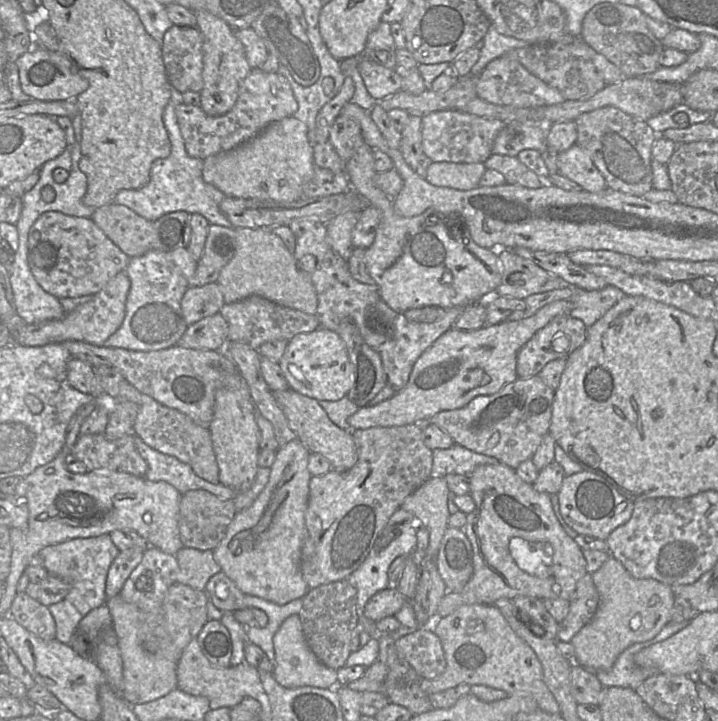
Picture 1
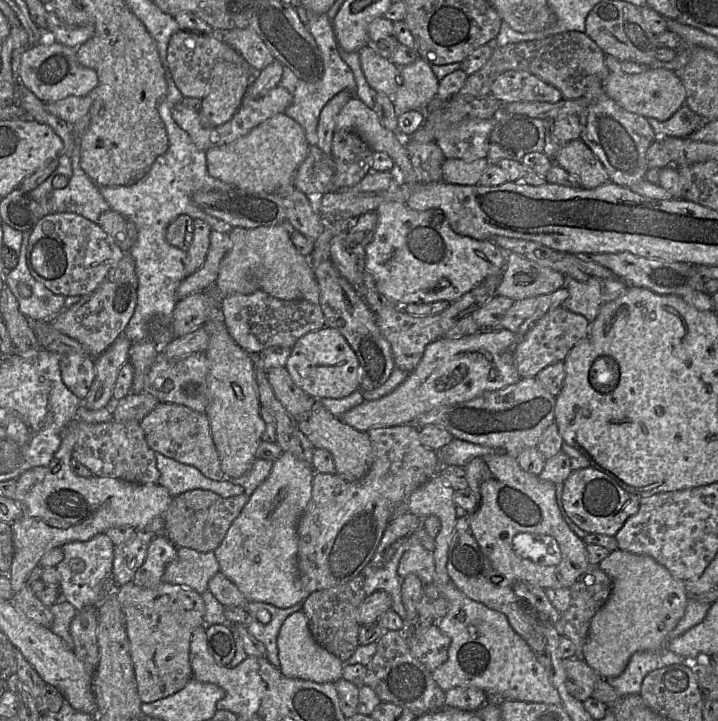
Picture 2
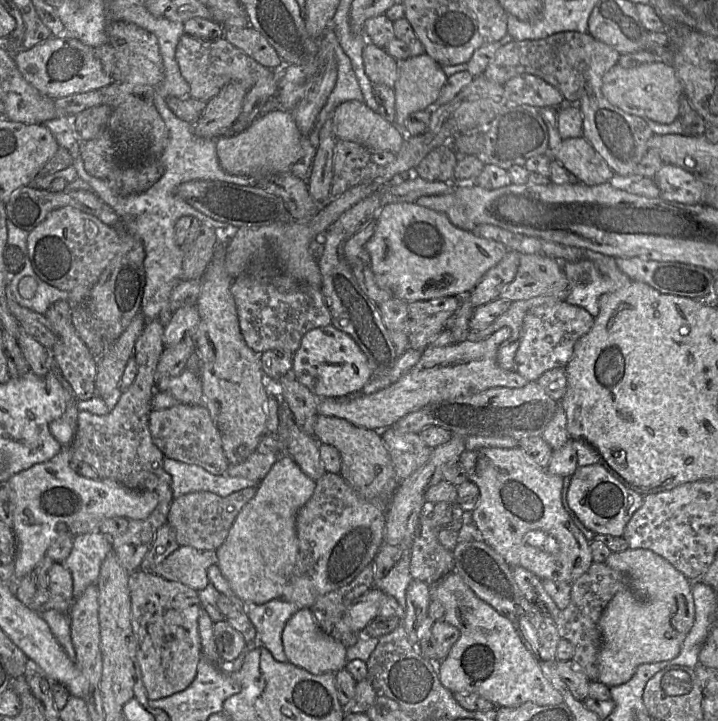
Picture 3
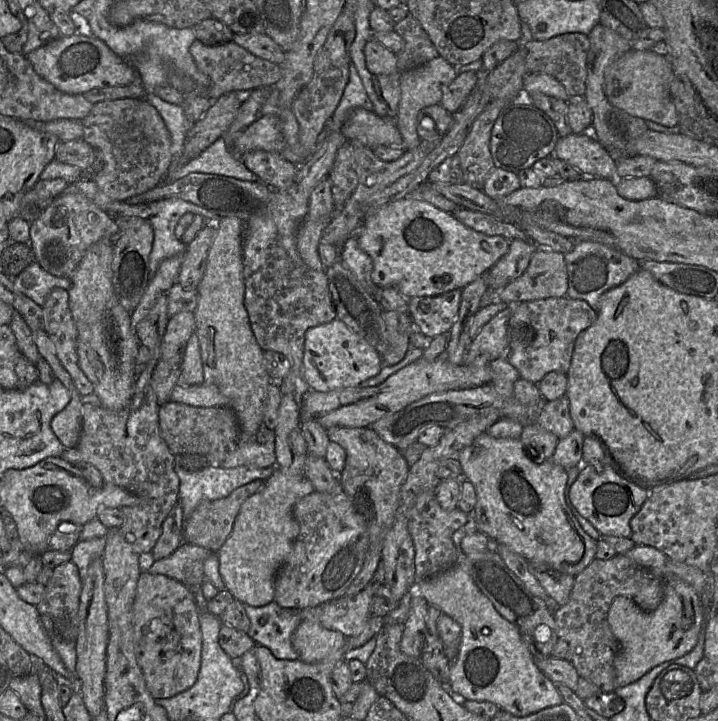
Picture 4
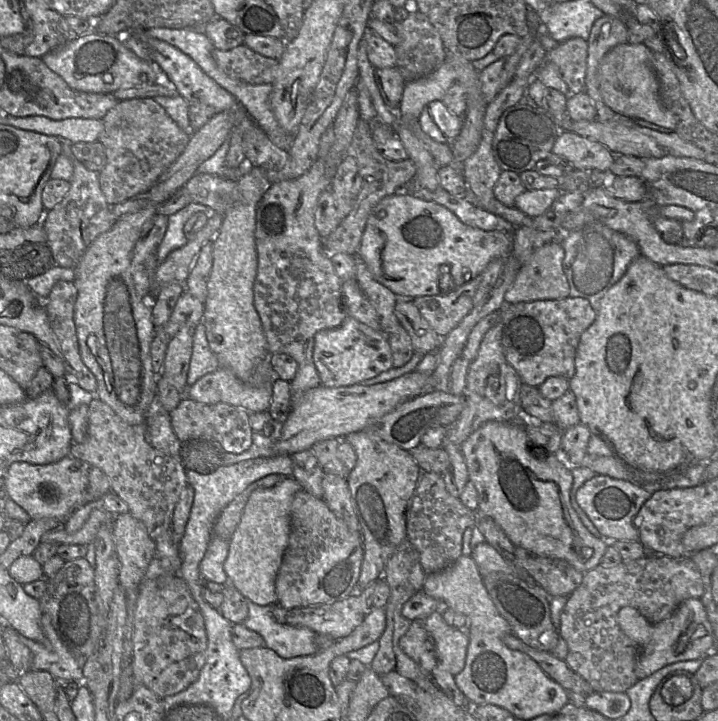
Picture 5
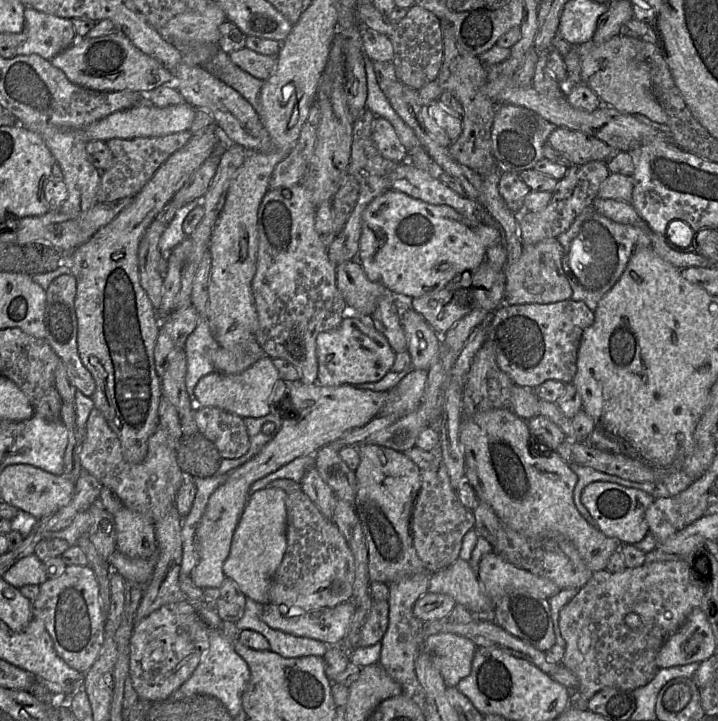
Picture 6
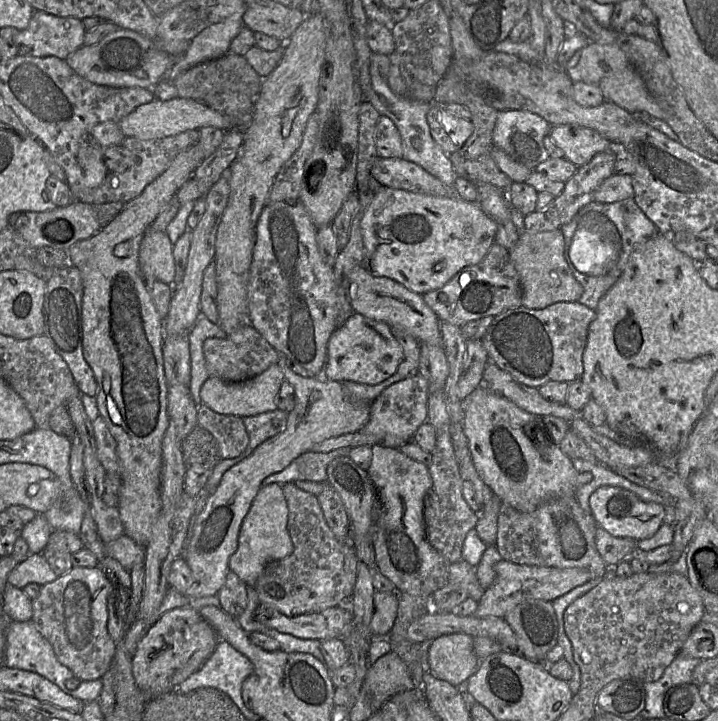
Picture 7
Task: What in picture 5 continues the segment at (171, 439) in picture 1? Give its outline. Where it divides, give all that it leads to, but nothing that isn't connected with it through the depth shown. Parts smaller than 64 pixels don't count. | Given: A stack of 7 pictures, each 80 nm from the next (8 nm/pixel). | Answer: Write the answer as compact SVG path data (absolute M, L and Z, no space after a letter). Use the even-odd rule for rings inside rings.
M183 397L169 413L172 429L181 445L188 441L203 440L210 442L217 451L232 454L244 452L252 443L249 415L248 411L229 404L205 405L188 397Z

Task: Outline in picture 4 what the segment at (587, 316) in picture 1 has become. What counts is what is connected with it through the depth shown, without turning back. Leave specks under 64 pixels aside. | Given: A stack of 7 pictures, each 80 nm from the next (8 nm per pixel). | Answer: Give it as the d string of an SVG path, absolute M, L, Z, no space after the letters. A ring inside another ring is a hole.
M575 241L574 248L564 255L568 276L566 297L584 300L597 313L602 294L624 283L640 268L640 262L636 259L614 247L593 241Z

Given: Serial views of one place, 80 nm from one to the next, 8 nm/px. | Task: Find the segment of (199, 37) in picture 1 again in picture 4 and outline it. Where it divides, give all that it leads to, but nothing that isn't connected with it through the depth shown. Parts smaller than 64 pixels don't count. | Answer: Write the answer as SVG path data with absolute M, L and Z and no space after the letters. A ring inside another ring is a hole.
M197 39L191 44L189 52L199 71L211 81L207 94L210 100L230 92L246 94L257 88L273 87L281 78L278 64L258 58L234 42L209 46Z

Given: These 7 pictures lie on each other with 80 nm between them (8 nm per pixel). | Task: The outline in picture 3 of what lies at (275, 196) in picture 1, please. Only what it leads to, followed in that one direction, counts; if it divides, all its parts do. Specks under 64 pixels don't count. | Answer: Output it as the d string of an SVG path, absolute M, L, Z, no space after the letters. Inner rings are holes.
M274 110L260 116L245 131L236 135L225 135L216 140L216 152L221 168L229 174L243 176L257 183L270 175L290 172L291 167L302 156L302 133L291 112Z

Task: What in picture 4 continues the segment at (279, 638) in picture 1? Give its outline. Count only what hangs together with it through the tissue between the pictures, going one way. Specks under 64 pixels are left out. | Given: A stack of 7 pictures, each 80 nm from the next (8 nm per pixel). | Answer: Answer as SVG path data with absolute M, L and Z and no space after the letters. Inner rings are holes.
M303 619L291 637L298 659L309 664L320 662L339 649L346 649L346 640L342 633L326 629L310 619Z

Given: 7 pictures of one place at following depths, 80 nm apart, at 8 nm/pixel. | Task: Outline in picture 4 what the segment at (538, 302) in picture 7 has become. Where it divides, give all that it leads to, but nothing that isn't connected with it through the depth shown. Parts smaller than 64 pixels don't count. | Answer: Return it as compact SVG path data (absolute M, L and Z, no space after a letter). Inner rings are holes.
M538 248L526 270L496 294L506 304L565 297L568 276L565 255L546 248Z

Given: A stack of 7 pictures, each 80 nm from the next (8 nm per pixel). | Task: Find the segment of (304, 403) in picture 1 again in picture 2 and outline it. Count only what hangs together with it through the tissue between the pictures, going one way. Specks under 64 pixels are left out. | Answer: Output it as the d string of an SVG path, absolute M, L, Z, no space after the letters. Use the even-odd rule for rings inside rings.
M316 400L309 414L298 422L298 427L315 448L325 449L332 454L336 473L340 476L360 479L369 471L373 449L367 432L356 430L335 417L319 400Z

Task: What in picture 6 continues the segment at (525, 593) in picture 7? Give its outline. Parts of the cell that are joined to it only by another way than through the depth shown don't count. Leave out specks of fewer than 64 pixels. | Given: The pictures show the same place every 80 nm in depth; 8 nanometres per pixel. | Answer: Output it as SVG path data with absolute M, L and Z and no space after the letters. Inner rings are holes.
M494 551L490 552L490 553L487 553L487 554L484 554L479 562L479 572L478 572L478 579L481 583L481 586L483 587L483 590L486 594L486 596L489 598L489 600L491 601L491 603L493 604L493 609L494 609L494 604L502 597L504 596L505 594L509 593L509 592L512 592L512 591L515 591L515 590L518 590L518 591L527 591L535 596L538 596L540 598L546 598L546 599L549 599L550 597L556 595L557 593L559 593L562 589L557 586L554 582L552 582L551 580L547 579L547 578L544 578L544 577L540 577L540 576L537 576L527 570L524 570L524 569L521 569L521 568L518 568L516 567L515 565L505 561L503 558L501 558L500 556L498 556Z

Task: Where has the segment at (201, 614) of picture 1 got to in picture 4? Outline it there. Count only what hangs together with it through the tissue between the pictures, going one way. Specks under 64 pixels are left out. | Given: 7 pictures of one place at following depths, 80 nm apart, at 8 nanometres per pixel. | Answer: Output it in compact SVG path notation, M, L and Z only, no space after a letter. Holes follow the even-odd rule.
M143 569L133 605L133 630L137 663L154 699L170 698L195 684L201 666L202 633L191 589L178 580Z

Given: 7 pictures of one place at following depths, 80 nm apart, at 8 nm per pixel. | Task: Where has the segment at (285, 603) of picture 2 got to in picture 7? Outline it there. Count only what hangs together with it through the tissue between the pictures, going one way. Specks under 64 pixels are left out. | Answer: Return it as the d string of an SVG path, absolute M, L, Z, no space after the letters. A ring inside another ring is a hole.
M274 483L262 486L242 522L237 550L229 559L229 570L236 573L247 586L254 587L267 563L293 553L294 546L287 523L288 506L282 485Z

